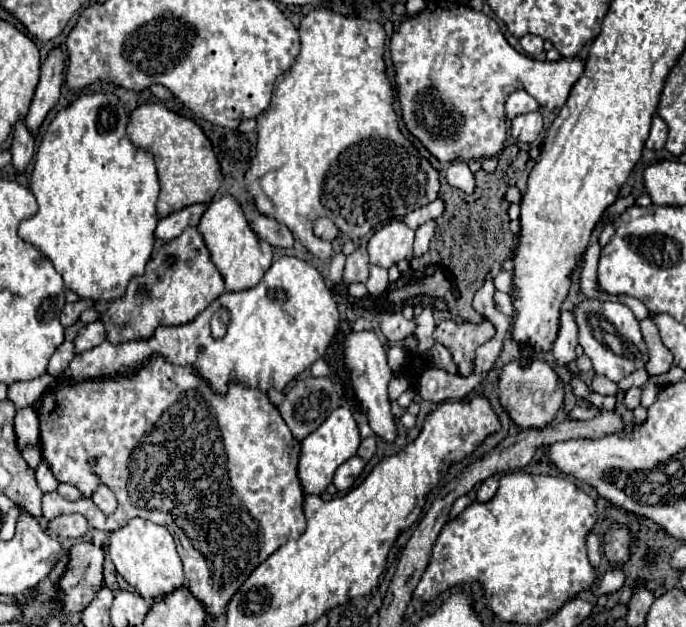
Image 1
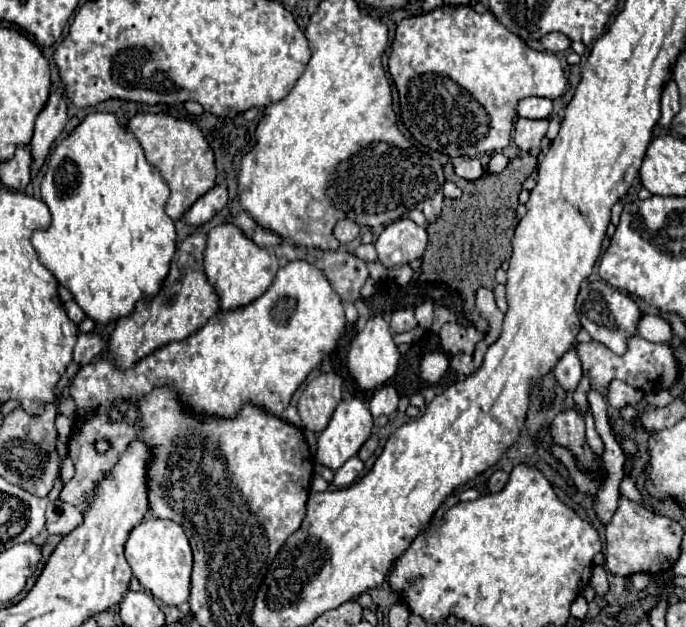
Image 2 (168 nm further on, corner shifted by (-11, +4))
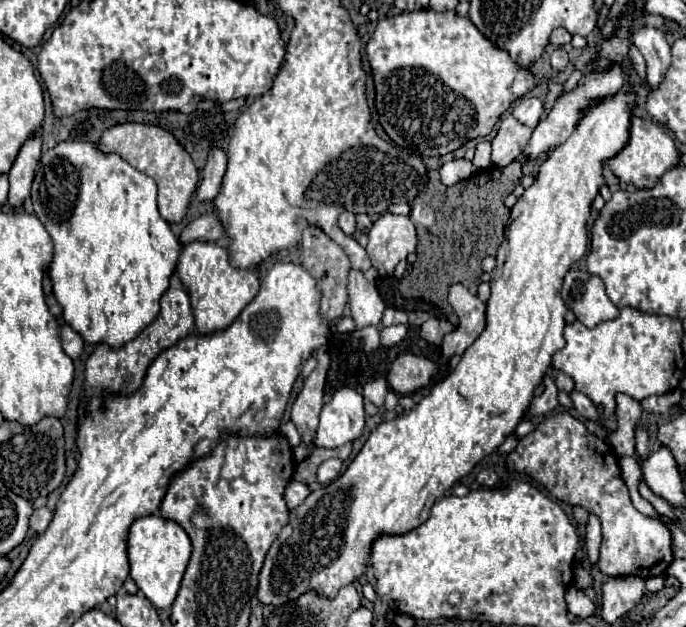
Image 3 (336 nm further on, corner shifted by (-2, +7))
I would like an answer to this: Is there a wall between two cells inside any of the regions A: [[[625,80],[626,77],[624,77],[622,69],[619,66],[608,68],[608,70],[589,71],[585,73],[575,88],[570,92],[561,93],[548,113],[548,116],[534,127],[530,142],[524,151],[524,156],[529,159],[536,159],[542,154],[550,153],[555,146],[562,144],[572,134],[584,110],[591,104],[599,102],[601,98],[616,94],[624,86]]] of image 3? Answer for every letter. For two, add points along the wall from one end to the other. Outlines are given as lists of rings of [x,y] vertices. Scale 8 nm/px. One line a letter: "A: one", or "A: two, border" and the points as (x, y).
A: one

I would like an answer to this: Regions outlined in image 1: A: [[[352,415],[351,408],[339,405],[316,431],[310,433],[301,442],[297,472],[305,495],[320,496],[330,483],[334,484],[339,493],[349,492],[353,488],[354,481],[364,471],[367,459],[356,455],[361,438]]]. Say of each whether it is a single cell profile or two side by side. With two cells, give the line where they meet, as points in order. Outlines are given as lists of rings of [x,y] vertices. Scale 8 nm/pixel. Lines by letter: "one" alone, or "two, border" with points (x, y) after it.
A: two, border (355, 455), (353, 454), (335, 471), (333, 482)

